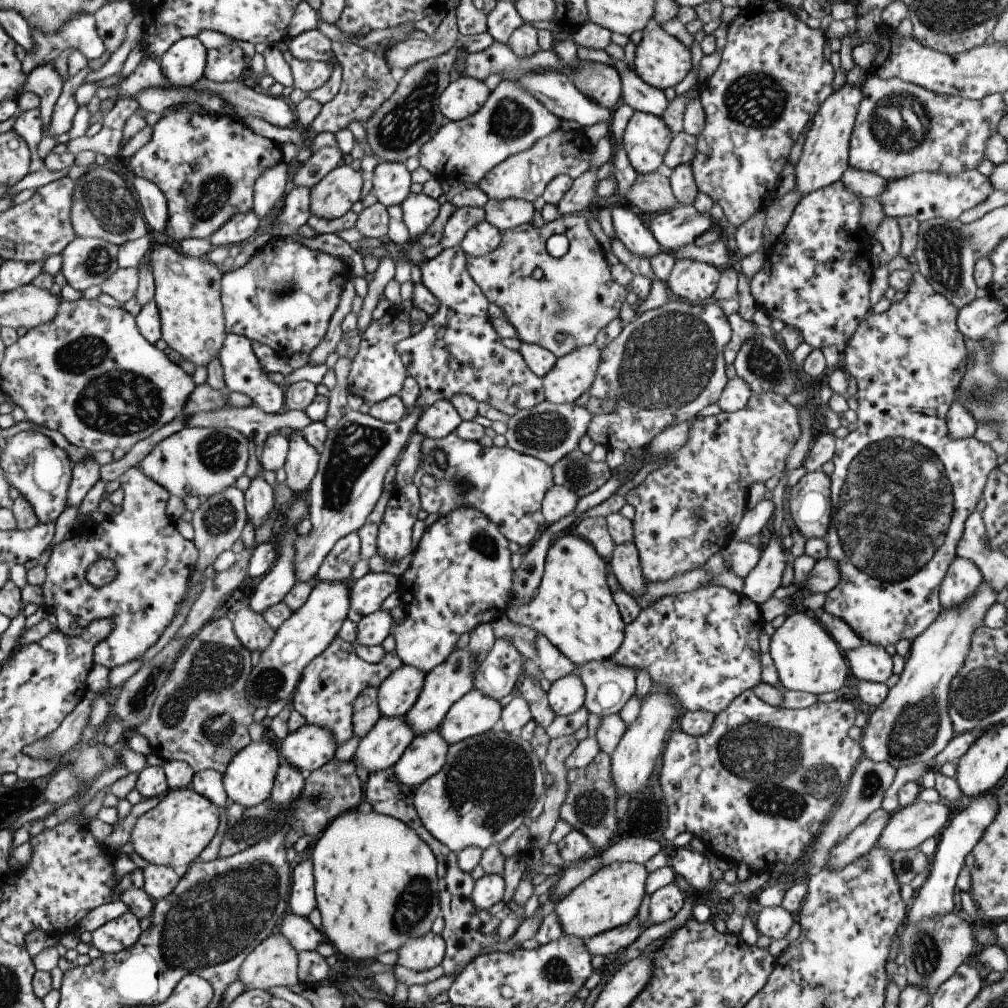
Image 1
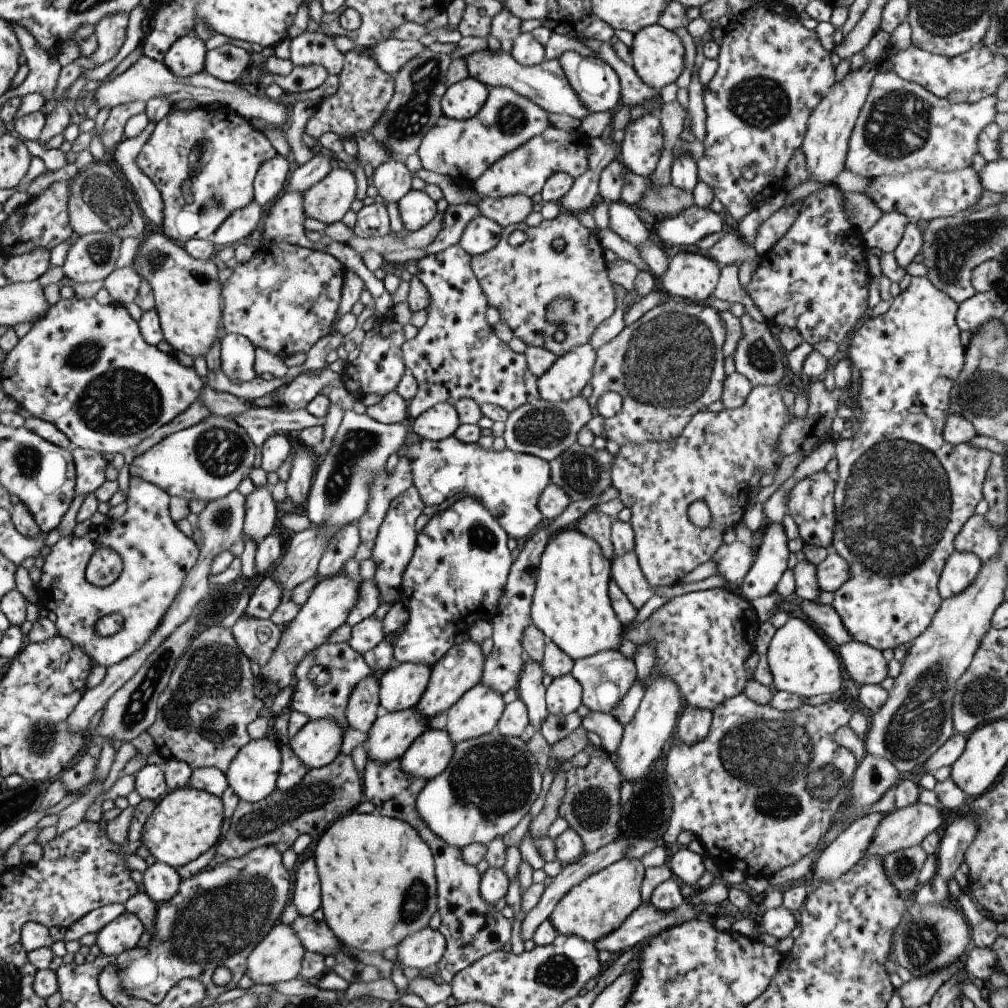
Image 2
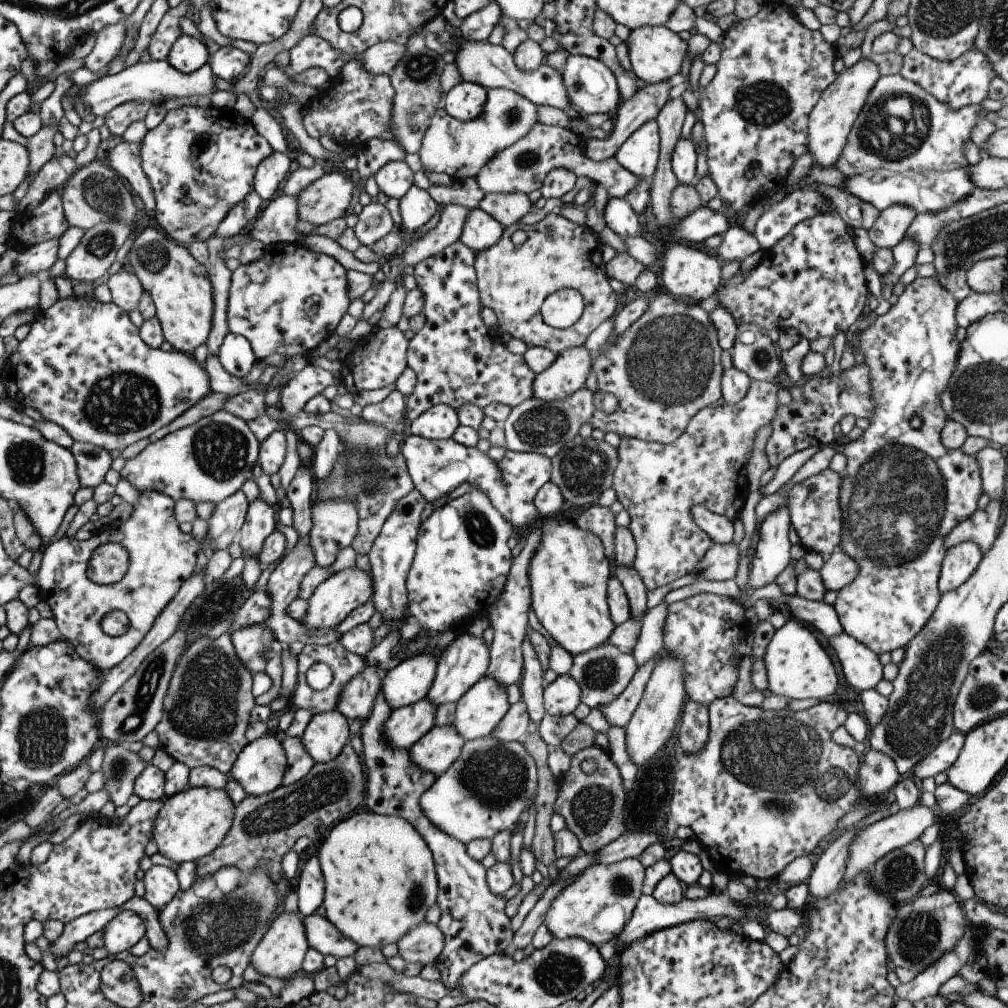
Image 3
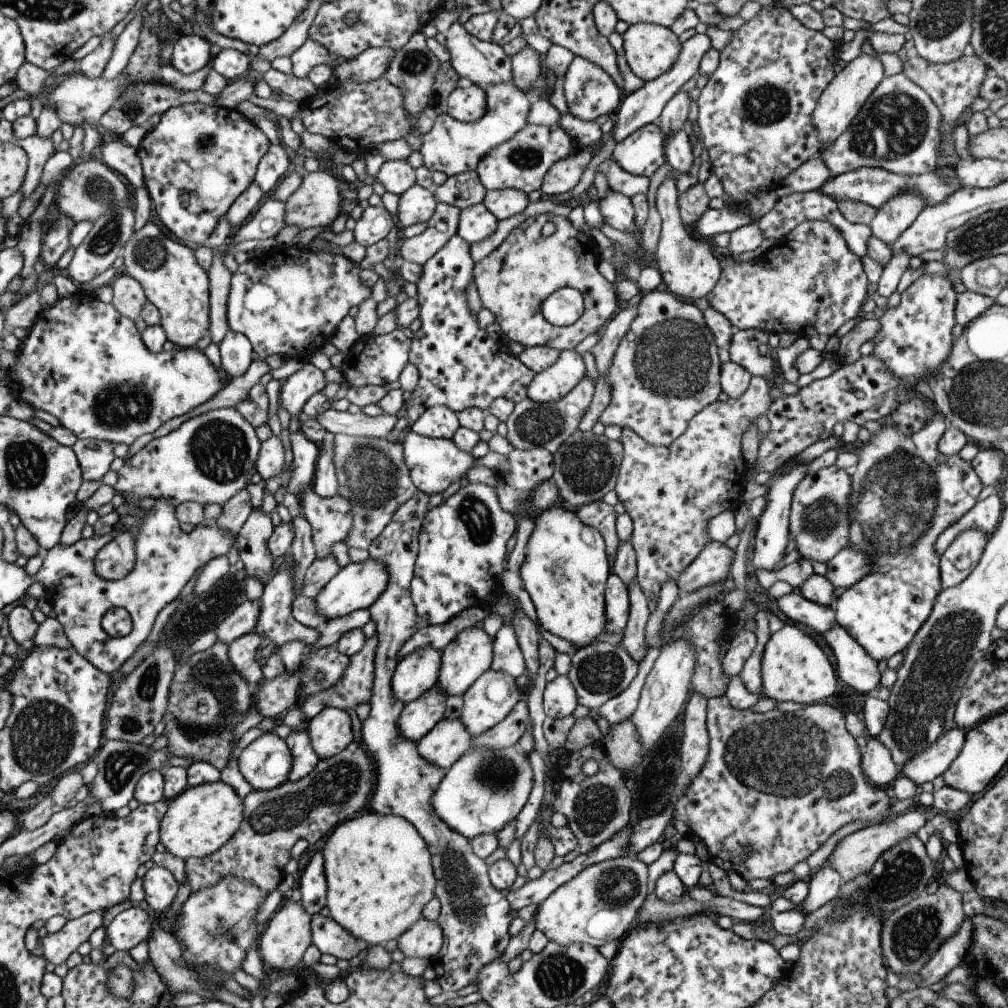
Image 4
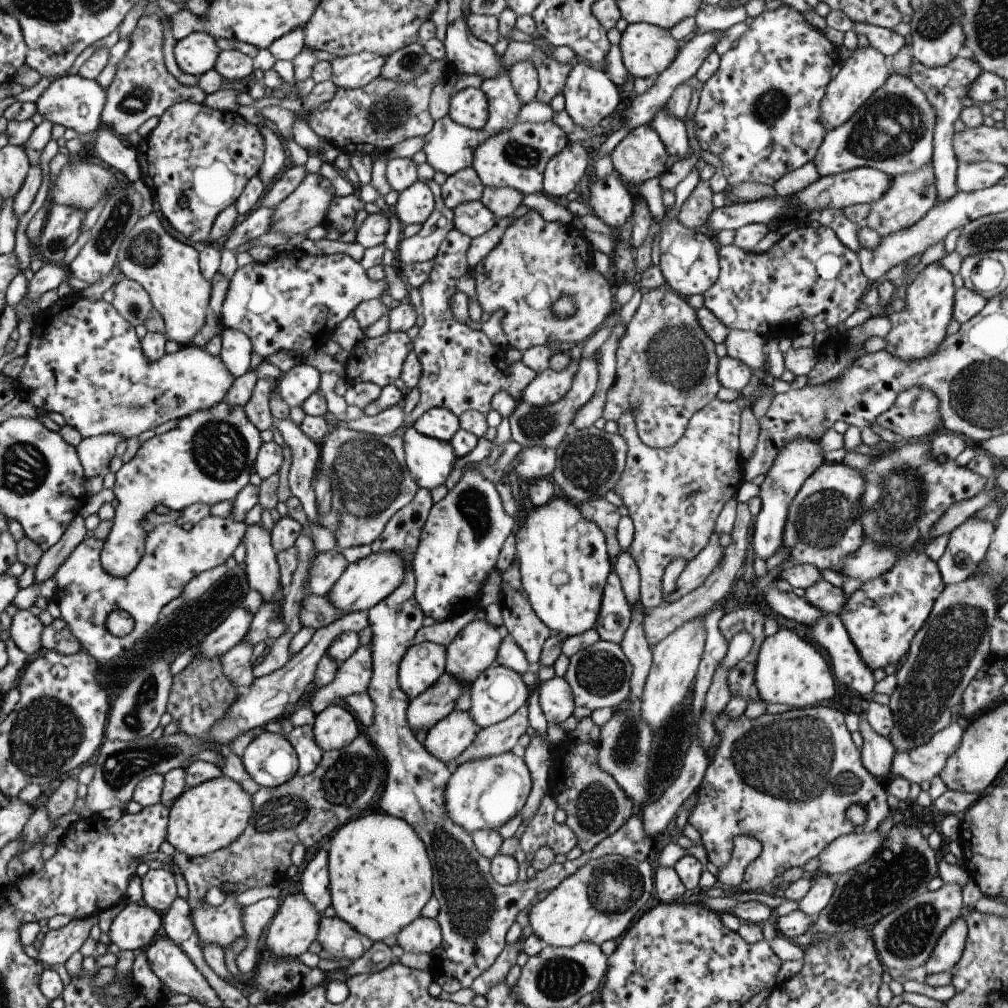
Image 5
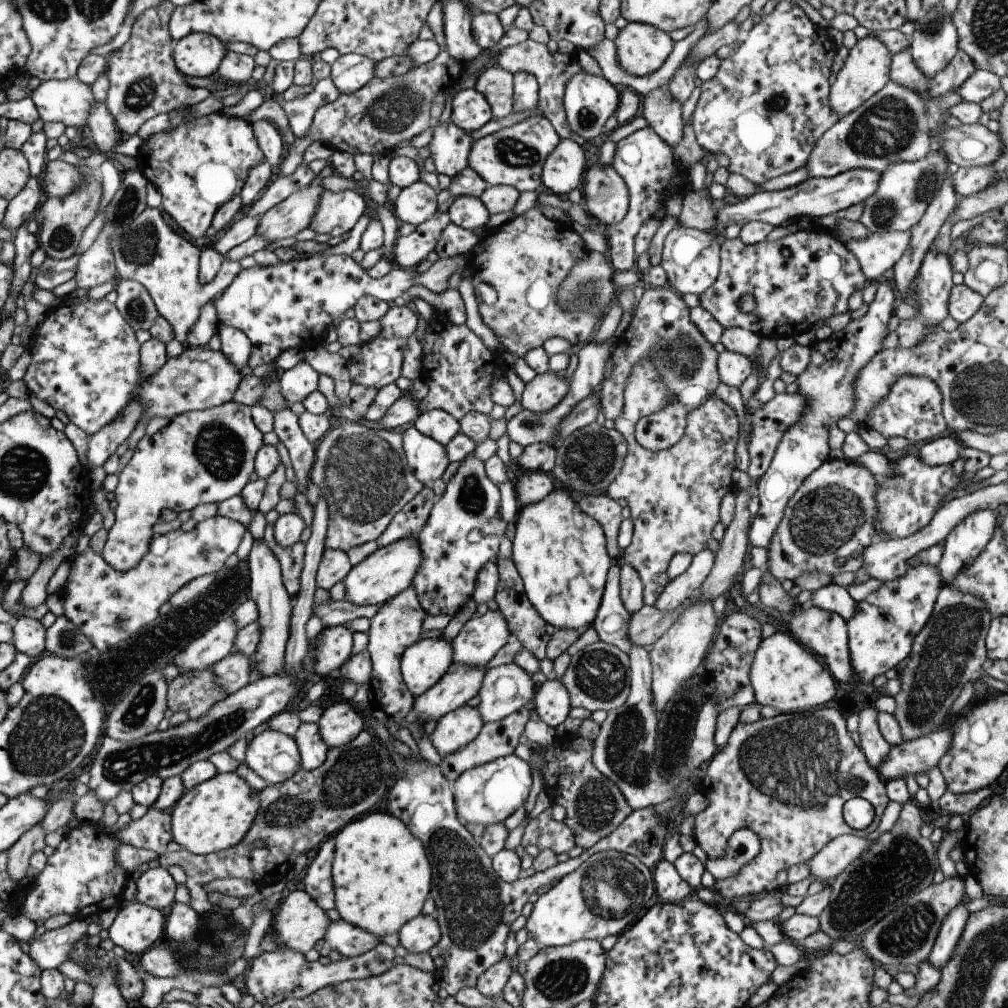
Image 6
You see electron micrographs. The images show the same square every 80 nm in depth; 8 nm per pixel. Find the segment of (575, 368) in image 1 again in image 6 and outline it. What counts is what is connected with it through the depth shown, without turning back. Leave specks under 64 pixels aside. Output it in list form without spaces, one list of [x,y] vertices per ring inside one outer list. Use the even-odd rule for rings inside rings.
[[[549,370],[536,374],[524,384],[519,402],[529,412],[546,413],[561,402],[567,391],[568,386],[563,382],[563,376],[557,376]]]

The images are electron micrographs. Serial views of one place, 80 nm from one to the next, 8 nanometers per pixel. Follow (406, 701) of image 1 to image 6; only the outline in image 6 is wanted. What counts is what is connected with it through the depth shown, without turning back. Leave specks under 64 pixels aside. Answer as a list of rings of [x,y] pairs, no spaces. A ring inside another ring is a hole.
[[[421,637],[410,644],[400,658],[400,675],[413,698],[429,690],[452,663],[450,640]]]

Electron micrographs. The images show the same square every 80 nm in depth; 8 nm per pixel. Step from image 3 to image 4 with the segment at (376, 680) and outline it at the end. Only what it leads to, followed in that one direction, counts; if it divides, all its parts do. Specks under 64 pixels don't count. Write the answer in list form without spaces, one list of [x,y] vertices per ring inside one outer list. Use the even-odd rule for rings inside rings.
[[[376,635],[368,638],[361,650],[352,654],[348,659],[349,662],[345,667],[345,670],[341,673],[339,680],[334,682],[329,688],[325,690],[320,690],[319,692],[310,694],[306,696],[306,699],[299,705],[304,718],[302,719],[302,724],[295,729],[305,730],[307,722],[310,718],[313,718],[323,707],[335,707],[338,709],[352,708],[354,709],[355,704],[359,702],[368,702],[371,696],[371,689],[373,684],[373,659],[375,656],[374,650],[377,644]]]

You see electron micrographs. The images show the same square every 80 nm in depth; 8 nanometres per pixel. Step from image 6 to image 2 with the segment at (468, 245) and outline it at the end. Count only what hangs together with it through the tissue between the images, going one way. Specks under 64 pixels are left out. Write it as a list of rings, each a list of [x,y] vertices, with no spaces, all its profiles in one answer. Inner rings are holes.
[[[458,244],[451,245],[445,250],[438,252],[437,254],[425,255],[419,259],[416,263],[417,272],[416,279],[425,287],[428,294],[428,305],[426,308],[427,316],[426,321],[420,328],[417,329],[416,335],[408,341],[405,341],[402,345],[402,361],[404,362],[405,369],[409,371],[415,379],[416,382],[416,393],[413,395],[411,400],[407,401],[406,404],[406,414],[411,416],[411,418],[417,418],[422,412],[425,412],[428,408],[435,406],[437,403],[447,403],[454,405],[458,400],[461,399],[471,399],[478,405],[483,403],[492,404],[495,406],[500,406],[504,408],[508,413],[515,410],[518,406],[522,404],[533,403],[534,400],[540,398],[538,395],[538,390],[536,387],[536,376],[531,374],[531,371],[527,368],[526,358],[523,353],[513,352],[503,341],[501,341],[492,331],[491,325],[485,322],[484,313],[485,309],[488,307],[485,297],[483,296],[483,291],[480,289],[480,284],[473,274],[472,268],[470,267],[470,254],[465,252]]]

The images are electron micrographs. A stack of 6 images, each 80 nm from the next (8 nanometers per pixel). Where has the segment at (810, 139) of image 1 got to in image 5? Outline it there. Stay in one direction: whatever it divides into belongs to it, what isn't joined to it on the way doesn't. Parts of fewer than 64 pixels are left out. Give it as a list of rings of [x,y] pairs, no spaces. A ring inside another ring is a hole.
[[[870,45],[852,50],[851,55],[841,63],[835,78],[827,83],[820,102],[820,123],[826,132],[842,125],[885,82],[891,74],[889,62],[889,56]]]

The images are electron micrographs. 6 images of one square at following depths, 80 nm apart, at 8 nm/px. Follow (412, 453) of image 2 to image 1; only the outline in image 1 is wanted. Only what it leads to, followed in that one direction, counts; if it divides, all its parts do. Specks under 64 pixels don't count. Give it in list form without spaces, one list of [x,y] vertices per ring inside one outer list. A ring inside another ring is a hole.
[[[454,432],[440,439],[423,437],[420,442],[420,463],[412,474],[412,483],[417,487],[420,508],[427,514],[445,516],[457,507],[473,507],[481,512],[499,529],[499,532],[509,541],[515,542],[523,551],[534,542],[537,532],[543,528],[545,519],[541,512],[541,501],[545,491],[554,484],[552,470],[548,464],[531,455],[524,455],[509,447],[483,447],[479,442],[461,440]],[[441,450],[446,458],[445,468],[439,468],[433,459],[433,452]],[[421,476],[431,476],[435,486],[427,488],[421,484]]]

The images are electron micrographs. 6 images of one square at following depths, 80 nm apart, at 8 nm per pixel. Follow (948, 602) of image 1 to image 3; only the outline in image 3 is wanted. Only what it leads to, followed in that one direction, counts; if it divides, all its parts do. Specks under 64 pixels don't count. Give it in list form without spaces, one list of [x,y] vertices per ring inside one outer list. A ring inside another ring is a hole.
[[[963,541],[945,551],[939,576],[938,589],[944,593],[962,585],[975,570],[982,552],[973,541]]]

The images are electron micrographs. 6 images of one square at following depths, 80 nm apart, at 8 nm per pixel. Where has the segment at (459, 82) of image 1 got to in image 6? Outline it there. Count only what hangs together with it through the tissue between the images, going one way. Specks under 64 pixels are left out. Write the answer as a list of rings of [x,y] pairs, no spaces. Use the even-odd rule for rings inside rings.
[[[461,89],[451,101],[449,122],[466,133],[481,128],[490,118],[488,102],[475,89]]]

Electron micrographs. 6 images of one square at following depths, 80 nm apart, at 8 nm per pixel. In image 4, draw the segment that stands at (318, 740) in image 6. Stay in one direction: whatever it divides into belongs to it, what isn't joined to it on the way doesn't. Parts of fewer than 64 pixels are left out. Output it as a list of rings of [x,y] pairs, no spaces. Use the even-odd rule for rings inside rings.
[[[306,728],[305,730],[293,729],[284,741],[292,756],[287,781],[296,781],[307,776],[320,758],[314,753]]]

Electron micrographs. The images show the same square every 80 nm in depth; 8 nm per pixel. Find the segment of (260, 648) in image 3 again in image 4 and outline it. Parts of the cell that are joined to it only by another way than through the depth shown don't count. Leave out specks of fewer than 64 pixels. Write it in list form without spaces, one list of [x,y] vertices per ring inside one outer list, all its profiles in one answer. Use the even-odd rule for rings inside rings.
[[[251,631],[230,642],[227,647],[227,658],[231,666],[248,686],[262,678],[261,665],[256,660],[259,639],[260,636]]]

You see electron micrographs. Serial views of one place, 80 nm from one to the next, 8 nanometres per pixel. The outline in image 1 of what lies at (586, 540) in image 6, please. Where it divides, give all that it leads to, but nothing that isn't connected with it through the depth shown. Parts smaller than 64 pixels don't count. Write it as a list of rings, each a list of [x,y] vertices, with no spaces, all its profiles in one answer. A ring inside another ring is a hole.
[[[559,535],[547,549],[542,575],[533,598],[529,604],[517,607],[509,607],[504,616],[511,622],[519,625],[530,626],[536,633],[542,634],[549,642],[563,653],[575,666],[583,663],[609,658],[621,644],[624,622],[618,613],[618,608],[612,600],[610,588],[606,583],[607,561],[602,559],[595,549],[579,535]]]

